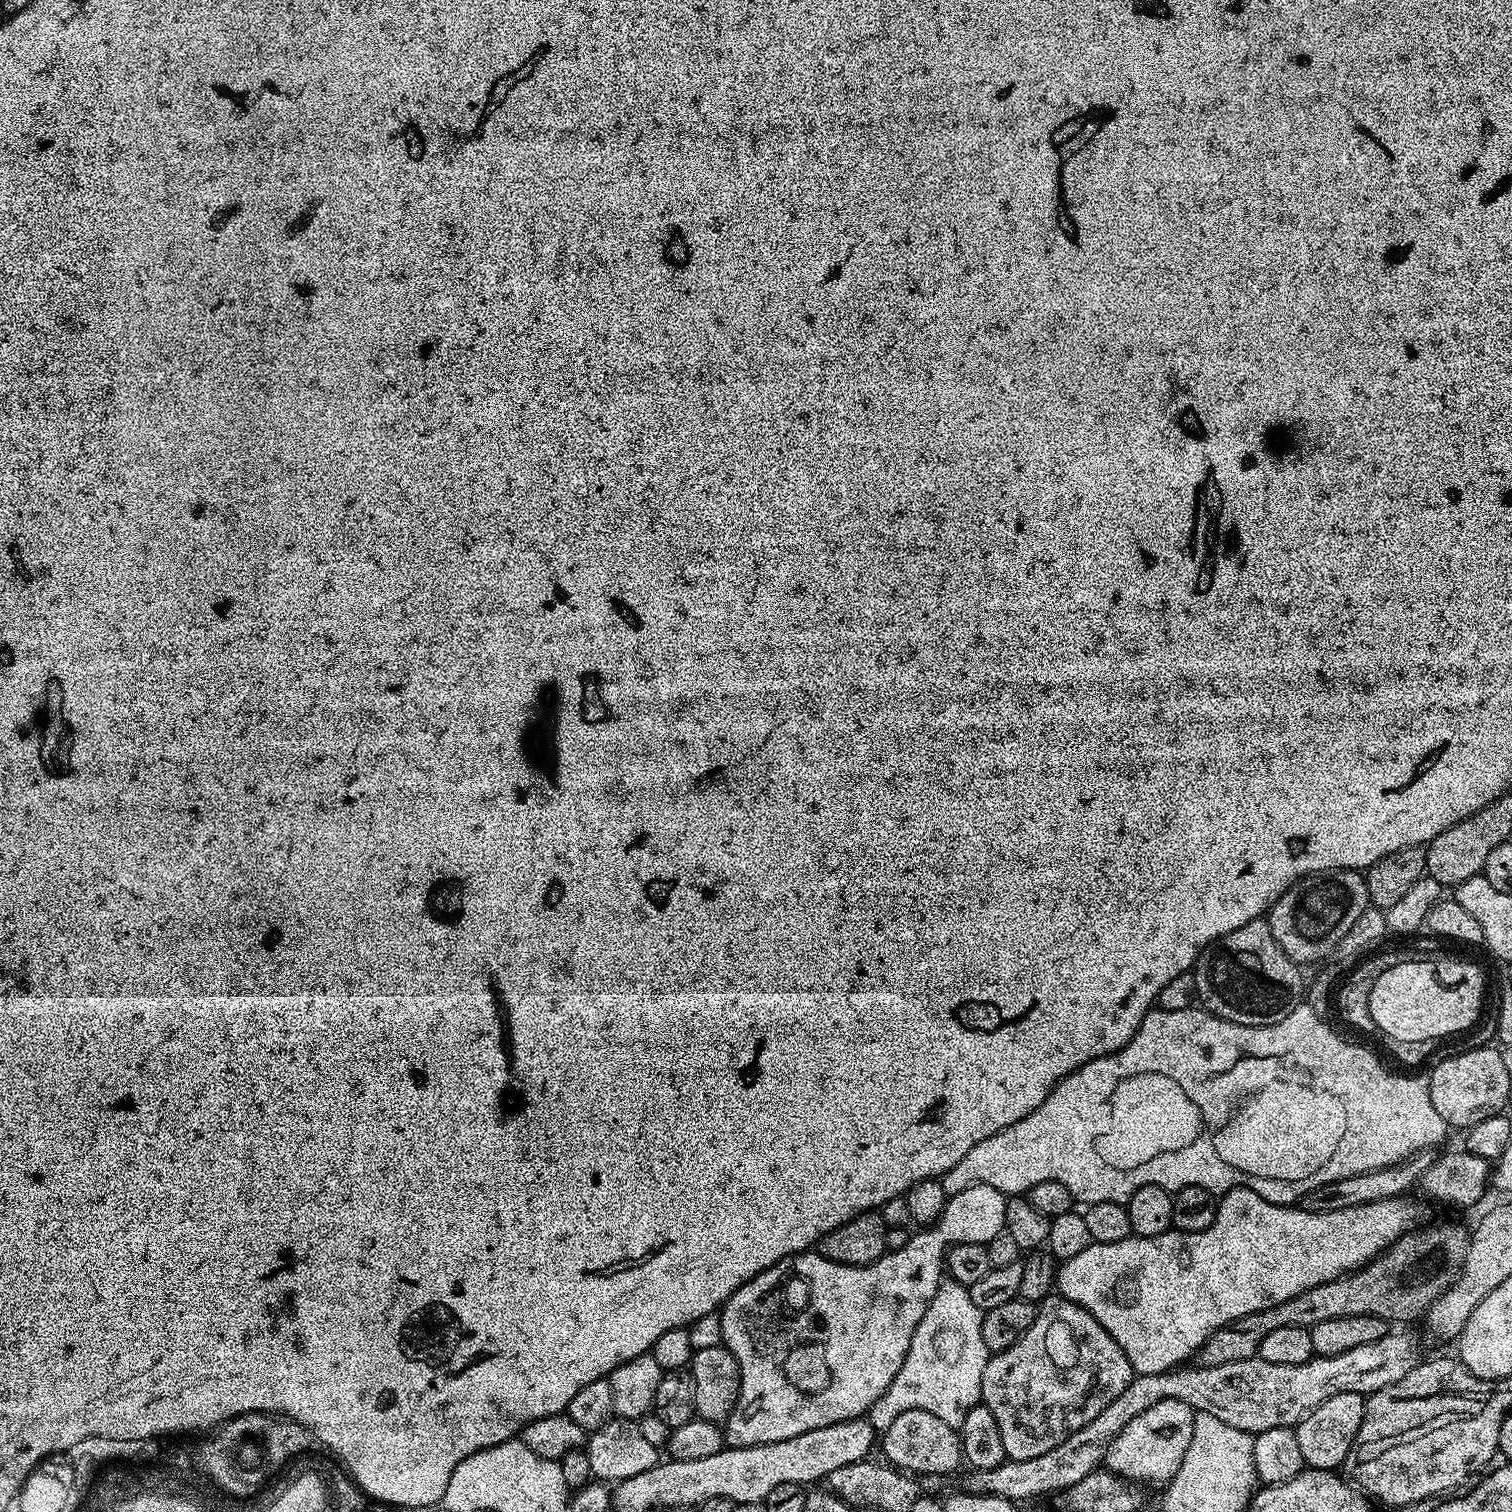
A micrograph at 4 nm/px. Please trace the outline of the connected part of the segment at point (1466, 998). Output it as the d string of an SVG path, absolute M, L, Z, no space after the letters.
M1404 960L1378 973L1371 985L1370 1018L1374 1018L1376 1032L1397 1040L1400 1046L1420 1046L1423 1040L1440 1040L1464 1032L1479 1018L1484 1004L1484 976L1479 966L1468 960Z

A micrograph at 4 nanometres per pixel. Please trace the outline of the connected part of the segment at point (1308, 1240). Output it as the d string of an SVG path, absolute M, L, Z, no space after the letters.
M1231 1188L1219 1197L1216 1205L1216 1217L1214 1222L1206 1230L1201 1232L1177 1232L1169 1230L1157 1236L1127 1236L1122 1242L1110 1242L1109 1244L1097 1244L1093 1242L1082 1254L1074 1254L1074 1258L1063 1261L1056 1269L1055 1291L1065 1296L1070 1302L1085 1308L1097 1322L1104 1327L1106 1334L1118 1342L1122 1354L1130 1362L1133 1373L1136 1374L1162 1374L1170 1372L1174 1368L1181 1367L1185 1362L1197 1355L1200 1347L1217 1332L1230 1322L1234 1322L1243 1316L1249 1316L1255 1312L1266 1310L1270 1306L1278 1306L1282 1302L1290 1302L1298 1294L1310 1290L1314 1286L1322 1286L1322 1282L1330 1282L1334 1278L1344 1276L1347 1272L1355 1272L1357 1268L1376 1259L1381 1252L1386 1251L1391 1244L1404 1237L1407 1232L1413 1231L1421 1223L1420 1208L1414 1201L1408 1200L1407 1195L1395 1196L1382 1202L1366 1202L1366 1206L1349 1206L1347 1210L1330 1210L1330 1214L1318 1214L1307 1212L1298 1206L1285 1206L1271 1204L1264 1200L1249 1188Z

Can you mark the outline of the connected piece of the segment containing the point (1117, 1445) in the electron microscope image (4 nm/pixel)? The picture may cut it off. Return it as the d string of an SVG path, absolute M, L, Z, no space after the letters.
M1154 1402L1150 1410L1138 1414L1138 1418L1130 1418L1130 1422L1122 1426L1118 1438L1114 1438L1104 1456L1107 1471L1141 1486L1168 1485L1174 1474L1178 1474L1178 1466L1182 1466L1182 1458L1186 1458L1186 1450L1190 1450L1195 1417L1196 1413L1190 1406L1186 1406L1186 1402Z

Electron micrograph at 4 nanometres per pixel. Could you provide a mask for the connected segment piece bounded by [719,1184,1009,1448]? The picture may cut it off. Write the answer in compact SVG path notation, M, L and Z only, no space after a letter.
M975 1184L970 1186L970 1190L962 1190L948 1197L946 1206L934 1226L927 1230L917 1231L920 1232L917 1236L916 1233L909 1235L906 1246L885 1251L884 1255L879 1256L873 1264L846 1266L838 1262L830 1262L830 1258L820 1255L819 1251L809 1250L799 1252L796 1256L789 1256L787 1260L779 1260L773 1268L767 1268L762 1274L758 1274L750 1282L742 1285L719 1311L724 1339L723 1347L728 1348L730 1354L734 1354L740 1371L740 1397L736 1403L736 1409L722 1425L725 1445L730 1448L762 1446L766 1442L782 1442L786 1438L798 1438L798 1434L806 1434L810 1430L822 1430L822 1426L867 1417L870 1406L874 1406L874 1402L878 1402L878 1398L886 1394L890 1382L894 1382L898 1370L902 1370L902 1362L906 1362L906 1354L910 1350L910 1338L914 1338L914 1330L918 1322L922 1322L922 1314L926 1314L940 1281L945 1275L948 1249L962 1242L987 1245L996 1235L1004 1231L1008 1201L1009 1197L1005 1193L994 1190L994 1186Z

